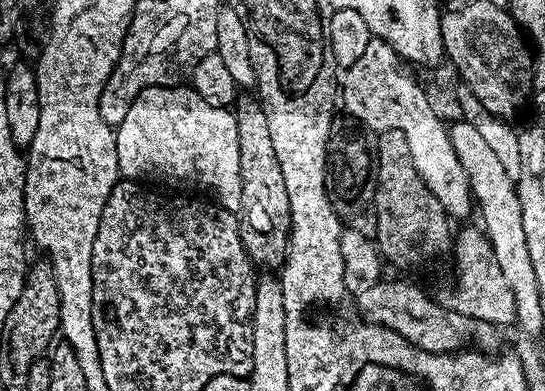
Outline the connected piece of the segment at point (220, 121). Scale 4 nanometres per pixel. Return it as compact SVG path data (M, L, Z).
M153 85L150 89L142 89L136 99L125 108L123 123L116 126L117 135L117 172L125 179L145 179L141 177L165 177L169 169L177 169L177 177L181 181L190 181L193 185L206 185L214 193L216 204L224 209L240 210L241 207L241 180L239 179L239 131L237 130L237 114L232 108L211 107L207 99L194 93L189 87L170 87L168 85Z

